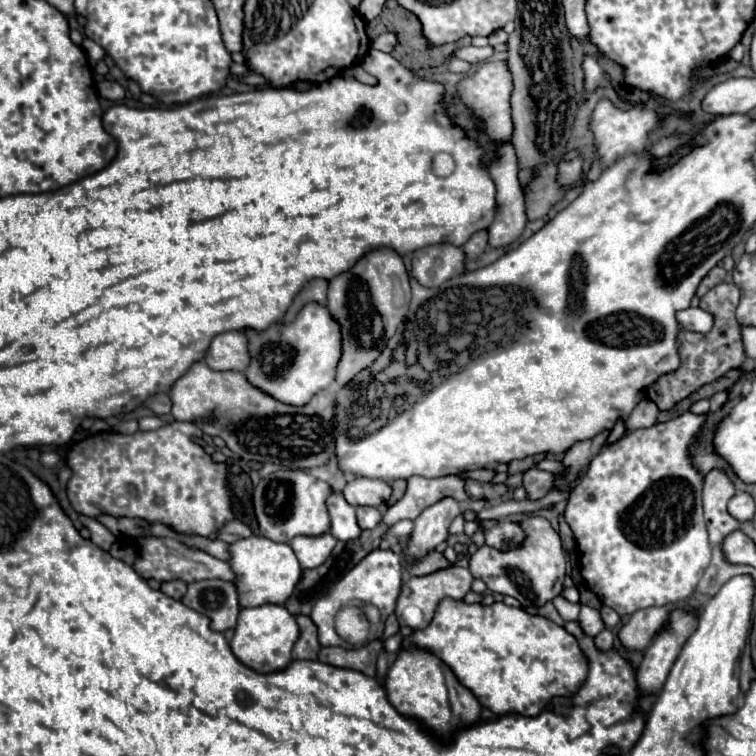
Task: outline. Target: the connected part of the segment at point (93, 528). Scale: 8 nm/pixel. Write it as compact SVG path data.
M82 516L80 520L82 520L82 524L90 530L90 534L92 534L92 542L94 542L96 546L100 546L102 550L110 550L110 546L114 544L116 536L114 536L106 526L102 526L98 520L94 520L94 518L90 520L90 518Z

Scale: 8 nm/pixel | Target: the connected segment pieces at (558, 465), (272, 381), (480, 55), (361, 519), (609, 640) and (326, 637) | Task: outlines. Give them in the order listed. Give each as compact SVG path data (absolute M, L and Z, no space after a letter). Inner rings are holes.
M546 458L546 460L542 460L542 462L538 464L538 468L540 468L540 470L548 470L548 472L552 472L552 474L556 474L556 476L566 470L560 458Z
M306 302L296 318L290 324L284 324L282 320L272 324L270 328L258 332L258 330L244 330L246 338L248 338L248 350L250 350L250 364L244 370L244 376L248 378L248 382L252 382L252 386L256 386L258 390L262 390L264 394L276 398L278 402L290 404L290 406L304 406L310 402L310 398L318 392L328 388L330 384L334 384L336 380L336 362L340 362L340 324L336 322L336 318L332 318L330 310L326 304L318 304L318 302ZM268 342L278 342L280 346L288 346L288 350L294 350L294 360L292 364L284 370L282 376L276 378L268 378L262 370L260 370L260 350L268 344Z
M462 46L454 52L456 58L460 60L466 60L470 64L478 64L478 62L486 62L494 56L494 48L492 46L486 46L486 48L476 48L476 46Z
M358 506L358 508L356 508L356 514L358 514L358 524L360 524L362 530L366 530L366 528L372 530L372 528L376 528L378 522L382 520L382 516L380 516L380 512L378 512L376 508Z
M604 628L594 640L596 640L596 646L598 646L600 650L610 650L612 644L614 644L614 632L608 630L608 628Z
M374 550L372 554L368 554L348 574L344 574L344 578L340 578L340 582L336 582L336 586L324 598L320 598L314 604L314 608L310 612L310 618L312 618L312 622L318 628L318 642L320 642L320 646L350 648L342 638L338 638L338 634L334 630L334 616L336 616L336 612L342 606L350 604L352 600L360 600L360 602L374 604L380 610L382 620L384 620L384 618L388 618L394 612L396 598L400 594L400 584L402 584L402 562L400 562L398 554L394 554L392 550Z

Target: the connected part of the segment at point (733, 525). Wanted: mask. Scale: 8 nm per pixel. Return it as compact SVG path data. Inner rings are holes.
M712 470L704 478L704 520L712 544L720 544L730 532L738 528L738 520L728 514L727 504L735 494L735 487L722 470Z

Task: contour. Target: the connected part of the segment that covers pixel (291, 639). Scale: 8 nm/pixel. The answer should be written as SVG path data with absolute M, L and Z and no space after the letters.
M264 604L256 608L242 608L238 616L238 624L234 628L234 638L230 640L230 648L234 656L260 674L268 674L288 666L292 660L292 646L298 640L298 624L292 614L280 604Z

